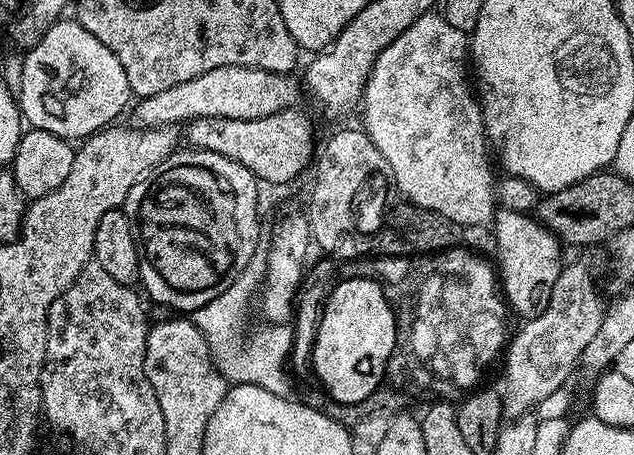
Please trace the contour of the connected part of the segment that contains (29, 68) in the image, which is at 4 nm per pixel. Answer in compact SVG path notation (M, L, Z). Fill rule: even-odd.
M60 19L46 34L29 49L25 50L22 61L22 86L17 86L16 100L22 110L27 126L44 131L52 131L52 135L67 139L85 139L107 128L119 120L122 108L132 101L128 75L124 75L124 67L120 67L120 59L92 35L76 19Z

